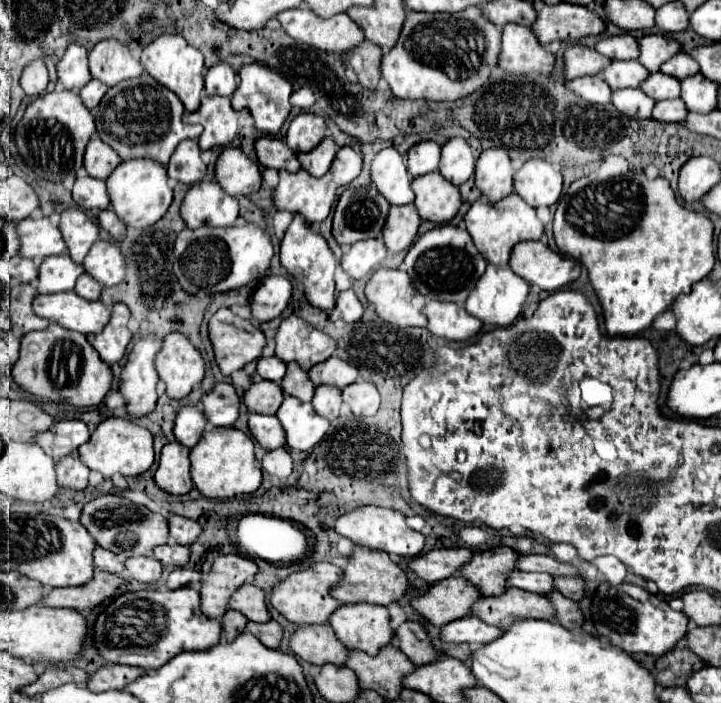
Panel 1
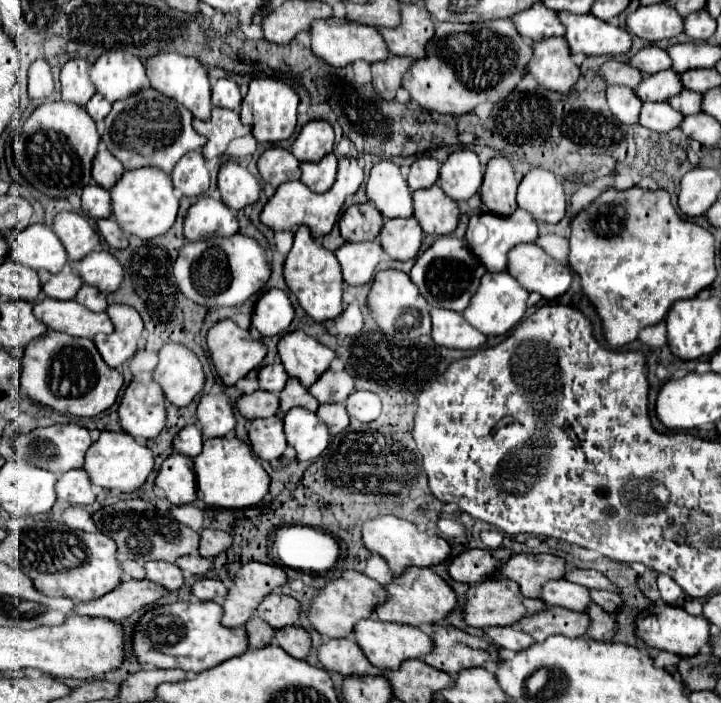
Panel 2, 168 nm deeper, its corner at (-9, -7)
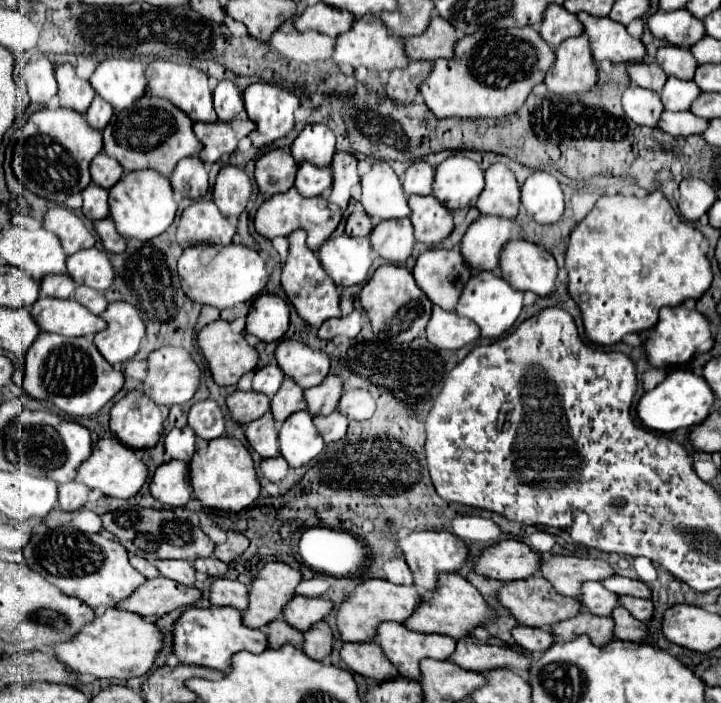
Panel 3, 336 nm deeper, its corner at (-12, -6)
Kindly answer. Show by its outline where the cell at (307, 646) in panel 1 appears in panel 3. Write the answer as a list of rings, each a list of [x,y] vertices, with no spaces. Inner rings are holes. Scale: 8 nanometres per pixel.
[[[374,641],[344,643],[340,649],[340,659],[350,667],[350,671],[374,681],[388,681],[398,677],[396,667],[384,659],[384,653],[380,653],[380,647]]]

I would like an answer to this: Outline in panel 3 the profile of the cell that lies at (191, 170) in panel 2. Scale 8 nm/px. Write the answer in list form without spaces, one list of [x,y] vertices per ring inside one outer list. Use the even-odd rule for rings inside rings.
[[[186,157],[176,165],[170,183],[174,191],[180,191],[190,199],[198,199],[208,191],[208,171],[198,157]]]

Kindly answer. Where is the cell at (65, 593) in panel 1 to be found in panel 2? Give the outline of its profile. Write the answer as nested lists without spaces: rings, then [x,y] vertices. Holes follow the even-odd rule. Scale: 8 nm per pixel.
[[[129,580],[119,588],[115,588],[113,592],[105,594],[103,598],[91,602],[79,602],[75,606],[75,612],[125,622],[133,612],[153,606],[159,598],[167,594],[169,594],[167,588],[161,588],[161,584],[155,584],[151,580]]]

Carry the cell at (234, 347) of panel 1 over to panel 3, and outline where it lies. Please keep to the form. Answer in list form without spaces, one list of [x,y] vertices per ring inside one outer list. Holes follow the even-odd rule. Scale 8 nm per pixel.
[[[228,321],[208,323],[198,333],[198,345],[218,385],[236,385],[244,373],[258,365],[258,351],[248,345],[242,333],[234,333]]]

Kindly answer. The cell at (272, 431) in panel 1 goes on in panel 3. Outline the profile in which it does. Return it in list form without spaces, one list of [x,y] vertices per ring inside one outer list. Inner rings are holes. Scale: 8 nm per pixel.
[[[272,413],[262,415],[260,419],[248,423],[246,427],[246,439],[250,447],[264,459],[276,457],[280,453],[278,449],[278,429]]]

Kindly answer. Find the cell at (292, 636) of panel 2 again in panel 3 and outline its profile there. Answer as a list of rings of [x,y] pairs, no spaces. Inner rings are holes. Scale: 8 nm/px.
[[[324,621],[314,623],[308,631],[304,631],[302,651],[316,661],[322,661],[332,651],[332,633]]]

